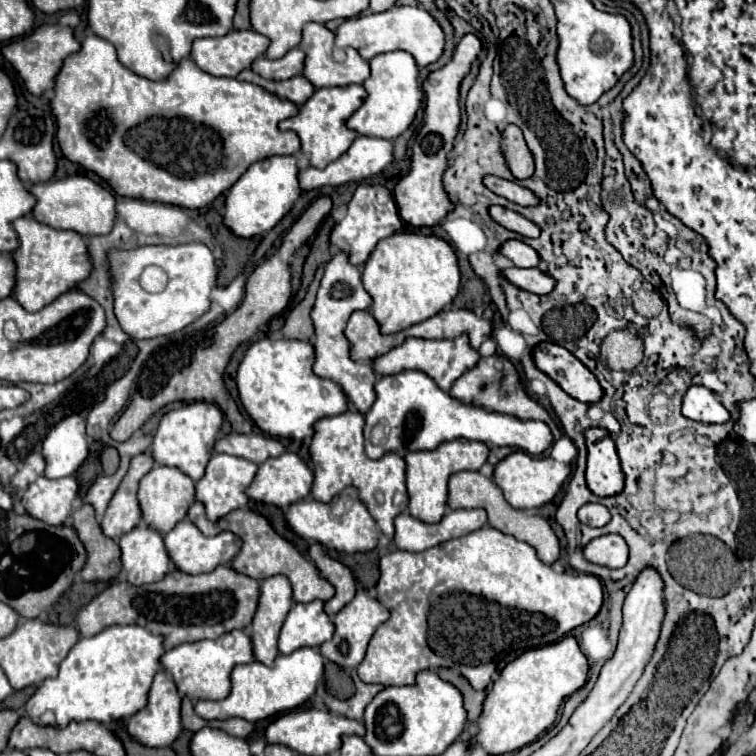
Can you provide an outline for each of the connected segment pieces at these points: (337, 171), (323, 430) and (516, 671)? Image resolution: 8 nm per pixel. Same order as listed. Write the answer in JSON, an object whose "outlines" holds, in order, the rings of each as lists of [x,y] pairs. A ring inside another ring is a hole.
{"outlines":[[[[359,135],[353,145],[333,163],[329,163],[325,169],[315,169],[315,167],[307,167],[299,173],[299,183],[303,191],[311,191],[311,189],[319,189],[325,185],[345,185],[351,181],[363,181],[369,179],[377,173],[381,173],[385,167],[389,167],[393,163],[393,141],[389,139],[379,139],[379,137],[367,137],[367,135]]],[[[345,411],[335,417],[323,417],[315,423],[313,443],[309,447],[315,481],[313,481],[313,499],[329,503],[345,487],[353,485],[359,489],[361,501],[367,505],[369,513],[375,517],[377,527],[383,535],[391,539],[393,519],[407,509],[407,489],[405,489],[405,461],[397,453],[387,453],[385,457],[373,461],[363,451],[363,415],[357,411]],[[397,493],[397,505],[393,497]]],[[[571,635],[553,645],[525,651],[493,683],[477,721],[479,733],[473,735],[475,745],[481,745],[489,755],[503,755],[537,741],[555,723],[561,701],[585,685],[587,671],[587,659]]]]}

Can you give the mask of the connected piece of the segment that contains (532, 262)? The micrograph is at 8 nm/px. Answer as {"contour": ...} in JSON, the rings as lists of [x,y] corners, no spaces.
{"contour":[[[519,239],[505,241],[505,245],[501,245],[499,253],[509,257],[517,267],[537,267],[539,261],[541,261],[539,253],[533,247],[529,247],[527,243],[519,241]]]}

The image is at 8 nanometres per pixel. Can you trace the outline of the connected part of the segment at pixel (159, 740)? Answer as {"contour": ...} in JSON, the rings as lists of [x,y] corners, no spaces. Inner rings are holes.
{"contour":[[[159,671],[153,679],[151,691],[149,691],[149,703],[127,719],[127,731],[133,739],[147,747],[169,747],[181,733],[181,695],[177,691],[177,685],[173,677],[167,671]]]}

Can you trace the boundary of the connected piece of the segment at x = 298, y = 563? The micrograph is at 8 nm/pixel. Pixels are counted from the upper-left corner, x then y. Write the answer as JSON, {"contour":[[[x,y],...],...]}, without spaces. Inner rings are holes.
{"contour":[[[195,501],[187,513],[187,517],[199,527],[201,533],[215,533],[215,531],[233,531],[235,535],[239,535],[243,539],[243,547],[241,551],[237,553],[237,557],[233,559],[233,569],[237,569],[239,573],[245,573],[257,581],[263,581],[267,577],[273,577],[277,573],[283,573],[289,577],[291,585],[293,585],[293,599],[297,603],[309,603],[309,601],[315,601],[315,599],[321,599],[321,601],[329,601],[333,595],[335,595],[335,587],[319,573],[319,569],[315,567],[315,563],[311,563],[309,559],[305,559],[293,543],[289,543],[287,539],[283,539],[281,535],[275,533],[275,529],[271,527],[271,523],[251,511],[249,507],[245,509],[235,509],[233,513],[225,515],[221,521],[209,521],[205,517],[205,507]]]}

